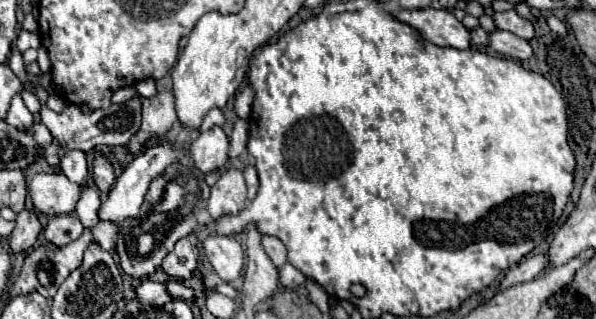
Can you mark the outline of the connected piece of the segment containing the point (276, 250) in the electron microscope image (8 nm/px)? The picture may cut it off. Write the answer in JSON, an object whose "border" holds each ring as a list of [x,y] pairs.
{"border":[[[265,235],[261,239],[261,245],[265,249],[265,253],[269,255],[269,259],[275,263],[275,267],[283,267],[287,263],[287,253],[285,253],[285,245],[277,239],[277,237],[269,237]]]}

